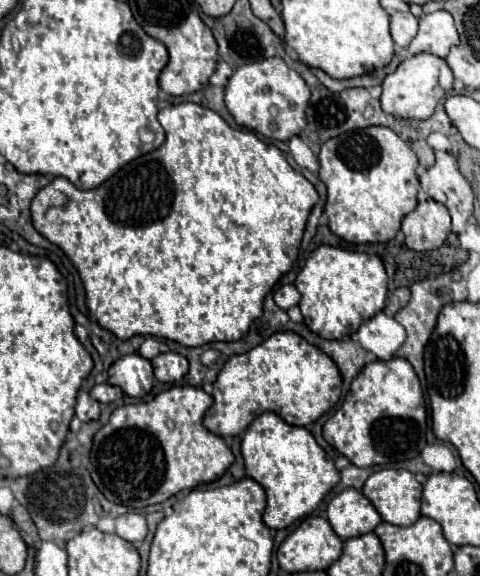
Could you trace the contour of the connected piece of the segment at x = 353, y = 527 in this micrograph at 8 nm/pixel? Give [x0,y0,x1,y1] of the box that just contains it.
[326,488,382,540]

